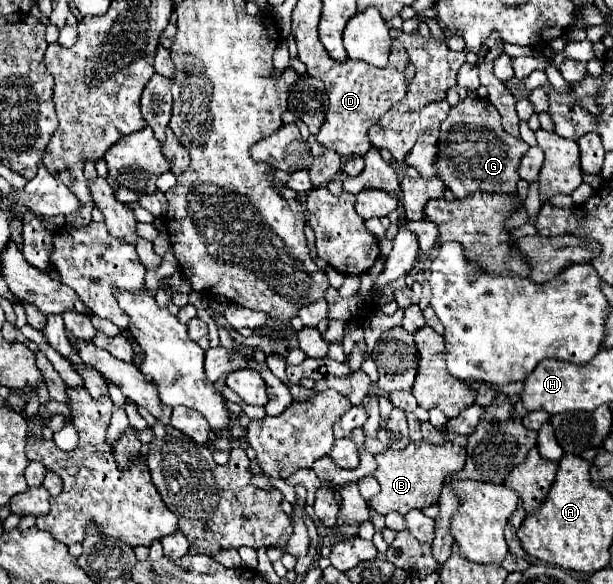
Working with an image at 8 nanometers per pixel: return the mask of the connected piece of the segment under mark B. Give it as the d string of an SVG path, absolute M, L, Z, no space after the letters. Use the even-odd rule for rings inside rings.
M423 440L421 444L411 442L407 450L401 452L395 450L379 452L375 454L375 460L377 460L377 470L373 472L373 478L379 482L381 492L367 500L369 508L381 516L389 512L407 514L413 508L421 510L431 504L437 504L445 476L459 472L465 464L465 446L457 442L445 442L443 446L433 446Z

